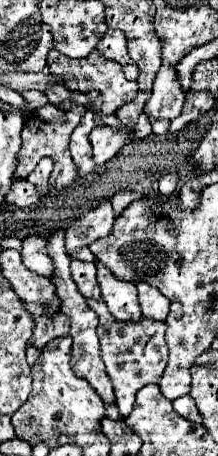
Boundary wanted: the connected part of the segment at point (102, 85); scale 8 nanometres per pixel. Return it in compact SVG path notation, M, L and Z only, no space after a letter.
M51 49L49 55L47 55L47 67L49 67L51 73L63 77L65 83L67 83L67 89L71 89L71 91L85 93L89 89L97 89L103 95L103 107L101 107L103 115L115 113L121 105L133 101L135 95L137 95L137 83L127 81L123 71L117 67L117 63L105 59L99 51L93 51L91 55L87 55L83 59L69 59L63 53L59 53L57 49Z

